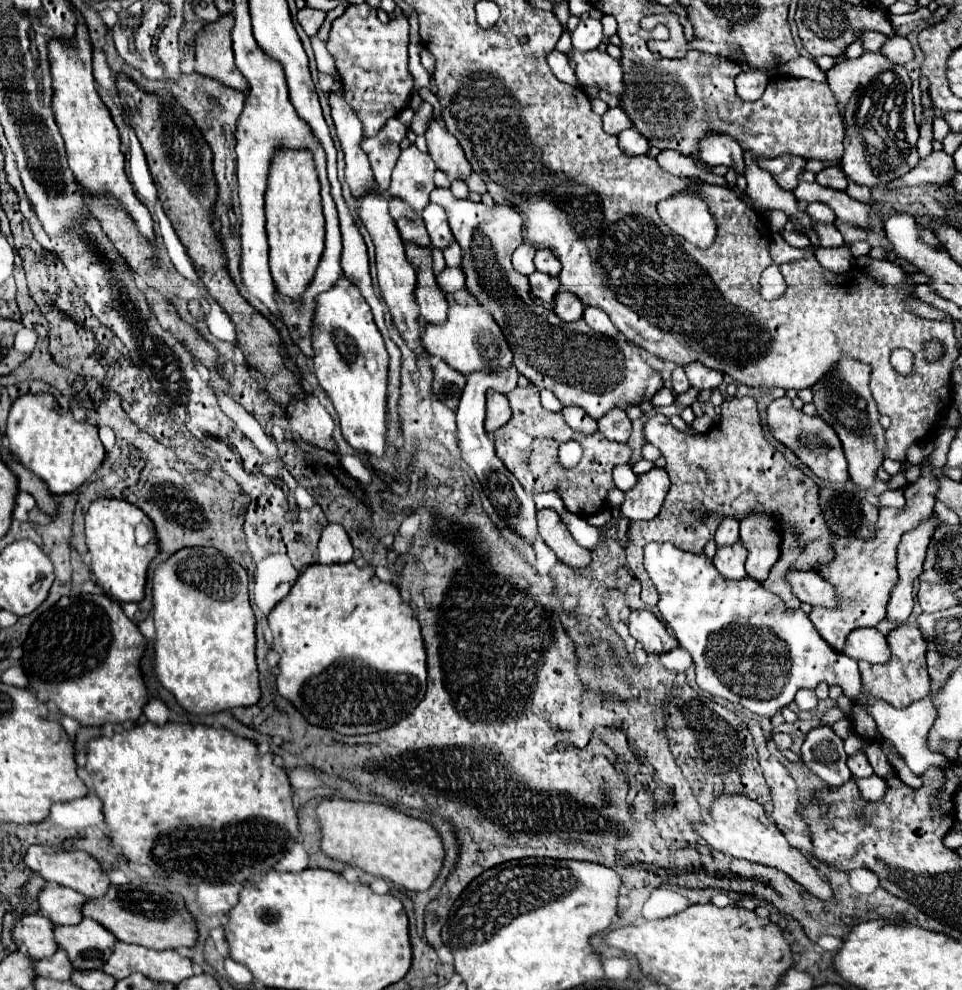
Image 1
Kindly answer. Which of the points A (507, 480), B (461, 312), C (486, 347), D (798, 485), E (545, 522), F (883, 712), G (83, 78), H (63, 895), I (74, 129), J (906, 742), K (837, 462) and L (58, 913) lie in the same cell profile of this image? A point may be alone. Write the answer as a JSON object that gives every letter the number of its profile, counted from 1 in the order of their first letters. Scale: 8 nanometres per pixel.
{"A":1,"B":2,"C":2,"D":3,"E":4,"F":5,"G":6,"H":7,"I":6,"J":5,"K":8,"L":7}

